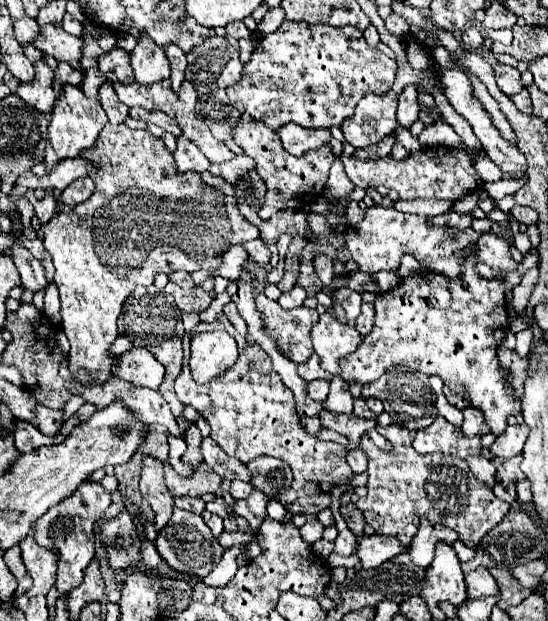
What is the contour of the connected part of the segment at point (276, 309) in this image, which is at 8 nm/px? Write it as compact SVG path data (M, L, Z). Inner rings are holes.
M257 294L255 300L267 332L277 342L277 346L281 346L283 354L297 364L309 360L309 356L313 354L311 328L317 324L319 312L305 306L283 310L275 300L269 300L265 294Z

